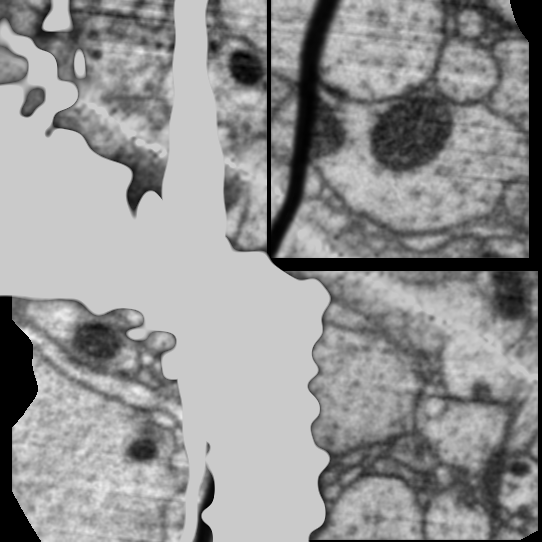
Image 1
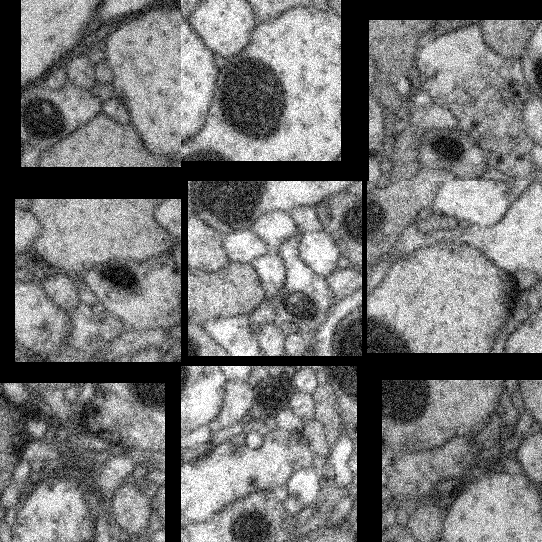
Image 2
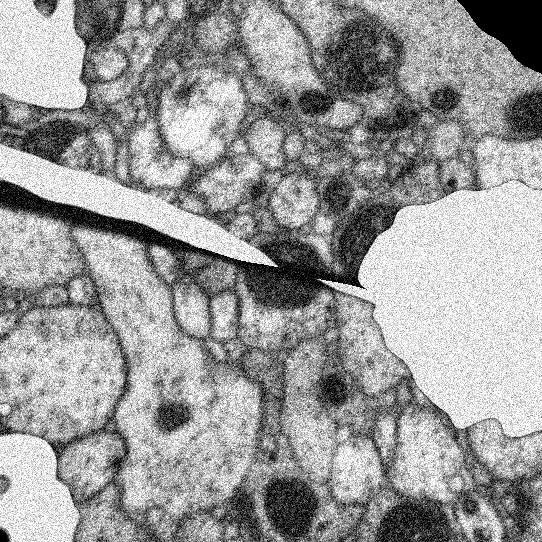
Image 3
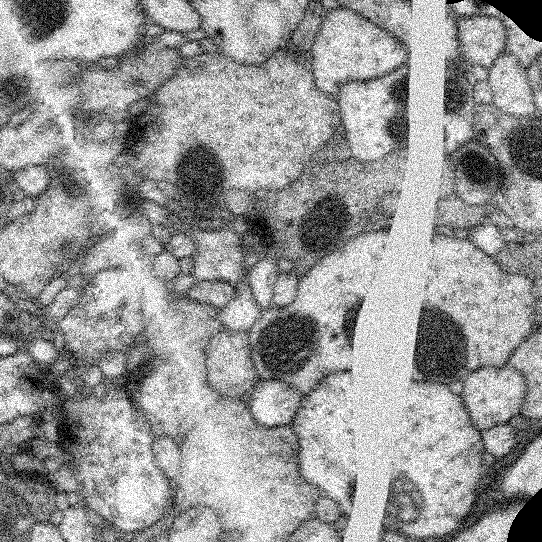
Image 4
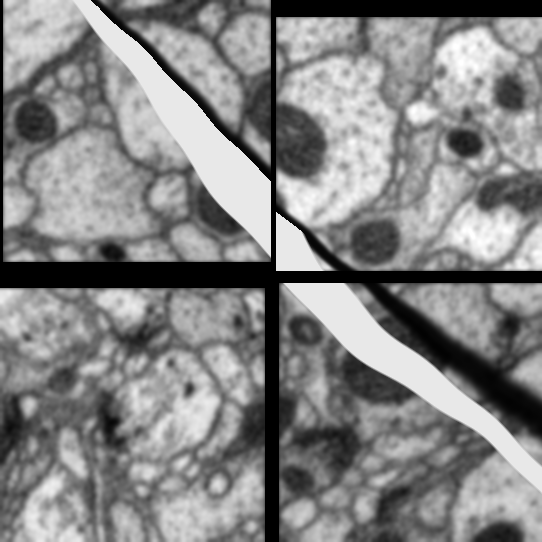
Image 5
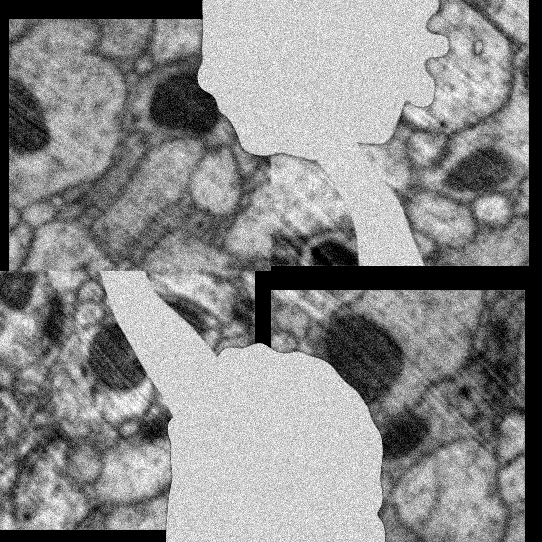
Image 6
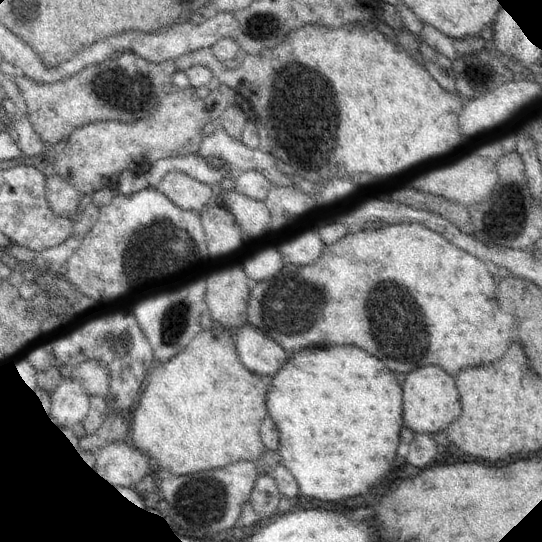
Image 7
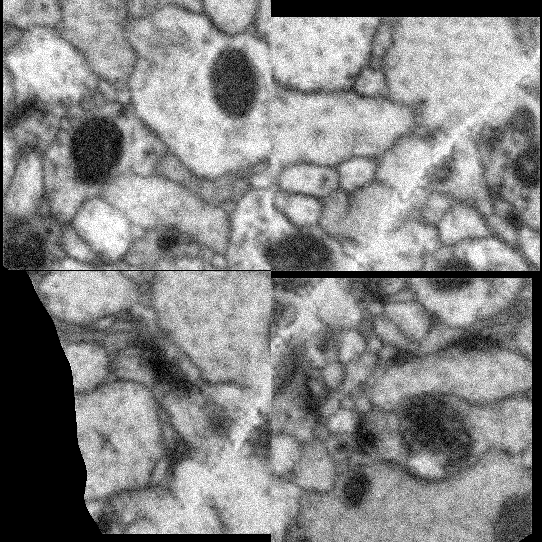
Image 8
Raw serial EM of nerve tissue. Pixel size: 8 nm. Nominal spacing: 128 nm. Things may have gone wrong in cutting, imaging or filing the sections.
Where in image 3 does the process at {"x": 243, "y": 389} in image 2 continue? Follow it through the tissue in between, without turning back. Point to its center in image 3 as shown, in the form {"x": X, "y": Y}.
{"x": 267, "y": 137}

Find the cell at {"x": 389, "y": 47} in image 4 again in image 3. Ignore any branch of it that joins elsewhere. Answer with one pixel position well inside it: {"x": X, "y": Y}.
{"x": 428, "y": 461}

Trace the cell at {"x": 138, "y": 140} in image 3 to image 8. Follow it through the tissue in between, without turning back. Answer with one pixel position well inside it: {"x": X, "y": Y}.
{"x": 463, "y": 222}

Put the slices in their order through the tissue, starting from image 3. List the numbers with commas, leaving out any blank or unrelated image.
3, 8, 6, 7, 1, 2, 5, 4

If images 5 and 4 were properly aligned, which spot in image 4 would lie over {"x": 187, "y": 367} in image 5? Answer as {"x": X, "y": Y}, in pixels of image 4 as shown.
{"x": 135, "y": 326}

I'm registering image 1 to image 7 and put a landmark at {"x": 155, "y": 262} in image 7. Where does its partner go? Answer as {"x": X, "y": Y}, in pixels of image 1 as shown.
{"x": 137, "y": 162}

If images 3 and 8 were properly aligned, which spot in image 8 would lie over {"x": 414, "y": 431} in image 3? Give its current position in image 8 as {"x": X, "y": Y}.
{"x": 112, "y": 281}

